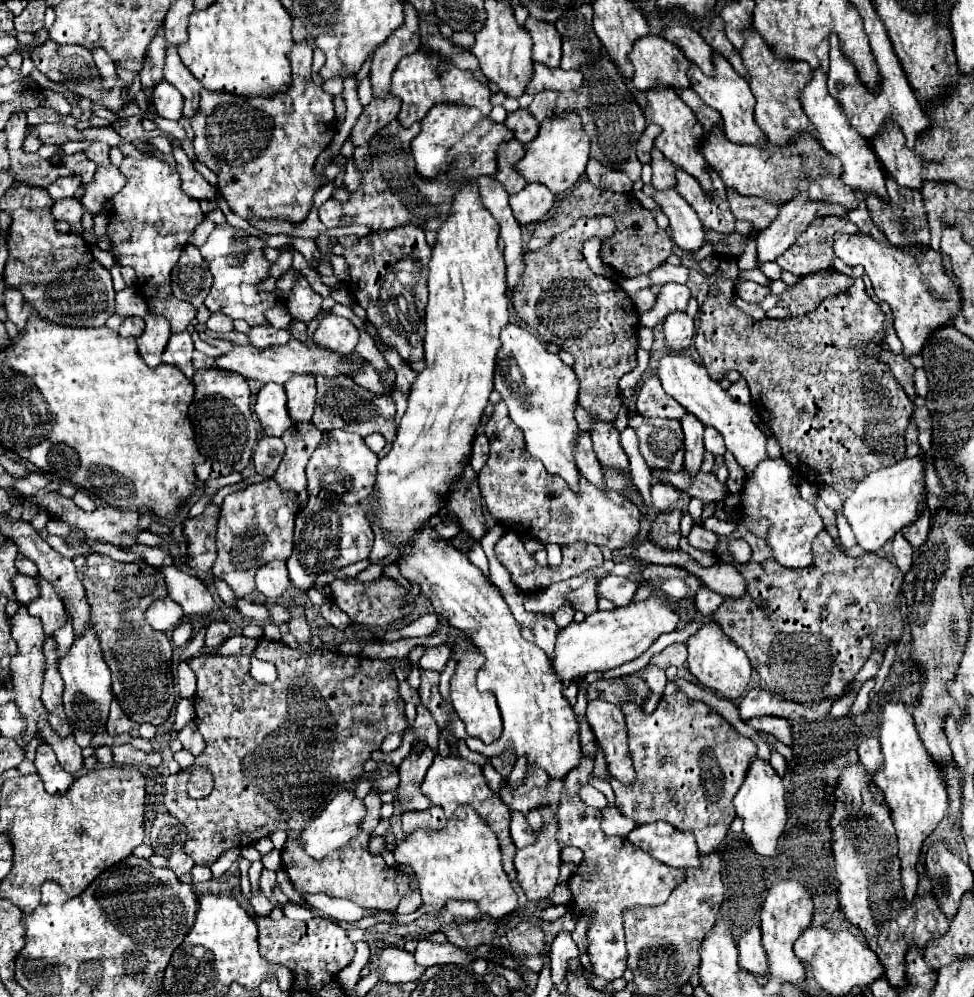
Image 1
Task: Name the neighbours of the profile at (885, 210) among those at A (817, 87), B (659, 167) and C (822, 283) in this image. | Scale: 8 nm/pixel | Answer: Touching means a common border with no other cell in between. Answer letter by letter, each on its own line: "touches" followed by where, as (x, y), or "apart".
A: touches (885, 188)
B: apart
C: apart

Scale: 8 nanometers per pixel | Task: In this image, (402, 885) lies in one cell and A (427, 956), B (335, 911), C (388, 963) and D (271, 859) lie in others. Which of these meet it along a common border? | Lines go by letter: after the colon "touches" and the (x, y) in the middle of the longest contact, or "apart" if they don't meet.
A: apart
B: touches (337, 897)
C: apart
D: touches (281, 859)

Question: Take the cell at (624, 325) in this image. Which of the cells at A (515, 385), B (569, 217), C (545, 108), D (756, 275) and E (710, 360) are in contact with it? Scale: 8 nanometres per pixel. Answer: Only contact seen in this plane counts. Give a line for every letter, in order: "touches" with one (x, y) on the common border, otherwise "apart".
A: touches (577, 382)
B: touches (592, 216)
C: apart
D: apart
E: apart

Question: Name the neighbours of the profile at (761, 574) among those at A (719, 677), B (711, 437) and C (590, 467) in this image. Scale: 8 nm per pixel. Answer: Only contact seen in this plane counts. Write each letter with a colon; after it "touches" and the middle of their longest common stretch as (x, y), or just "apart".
A: touches (733, 641)
B: apart
C: apart

